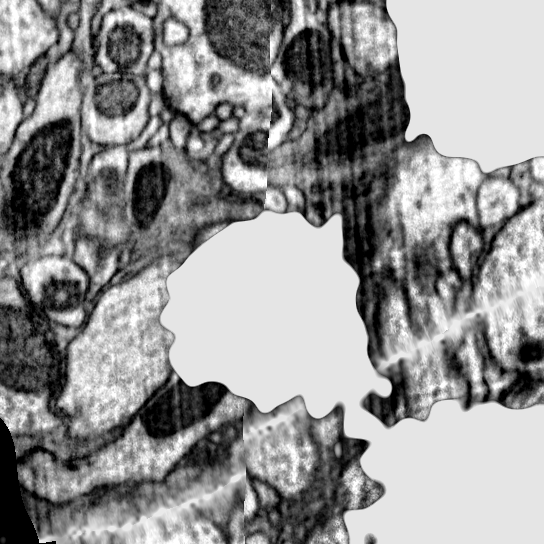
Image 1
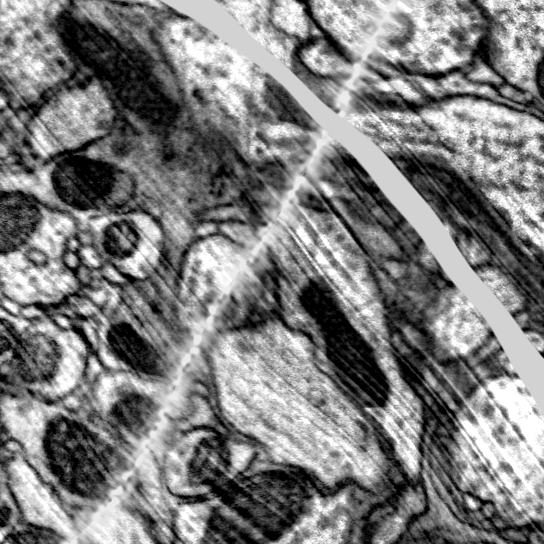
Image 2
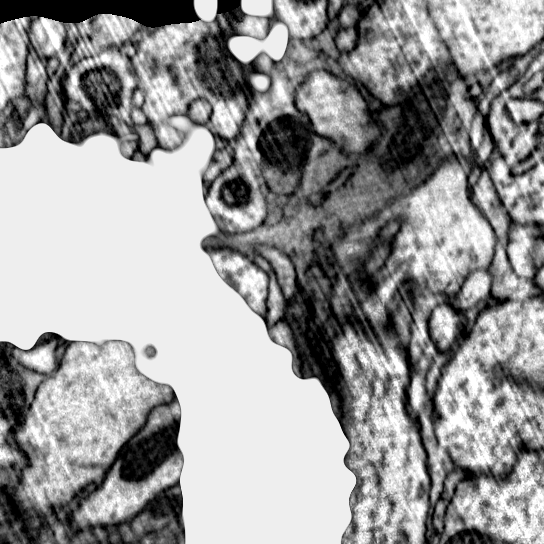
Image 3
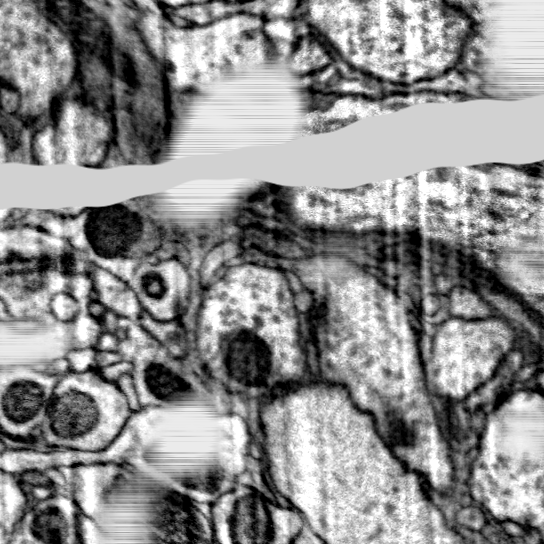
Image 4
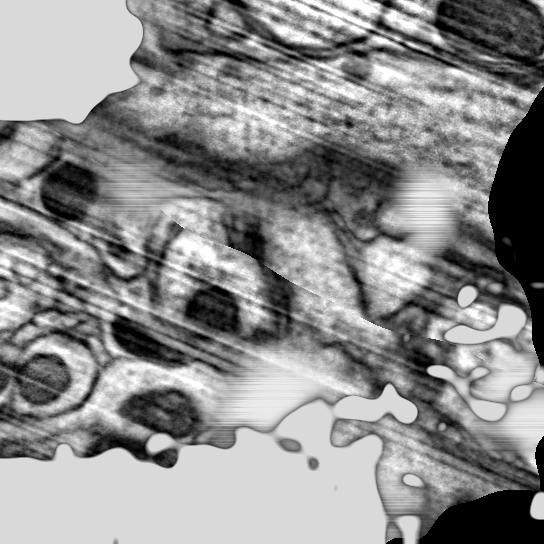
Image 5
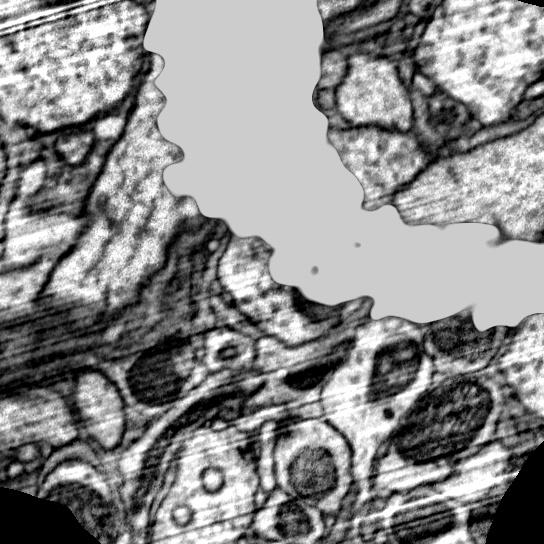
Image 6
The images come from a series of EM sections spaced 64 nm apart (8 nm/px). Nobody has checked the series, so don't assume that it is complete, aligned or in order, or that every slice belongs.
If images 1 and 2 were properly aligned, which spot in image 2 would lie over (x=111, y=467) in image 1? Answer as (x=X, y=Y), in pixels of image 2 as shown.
(x=403, y=444)

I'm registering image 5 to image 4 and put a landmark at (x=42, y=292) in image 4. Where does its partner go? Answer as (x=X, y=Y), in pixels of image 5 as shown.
(x=3, y=257)

